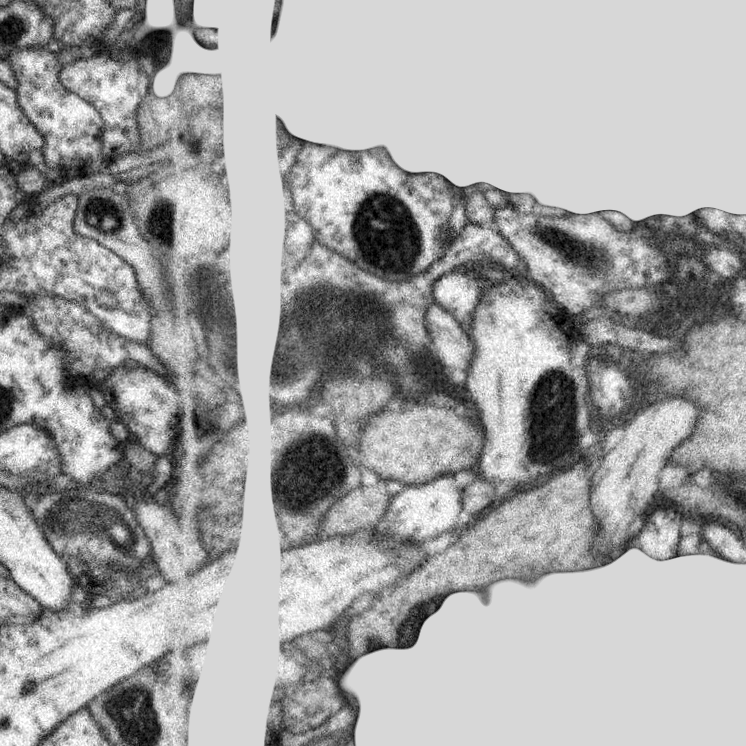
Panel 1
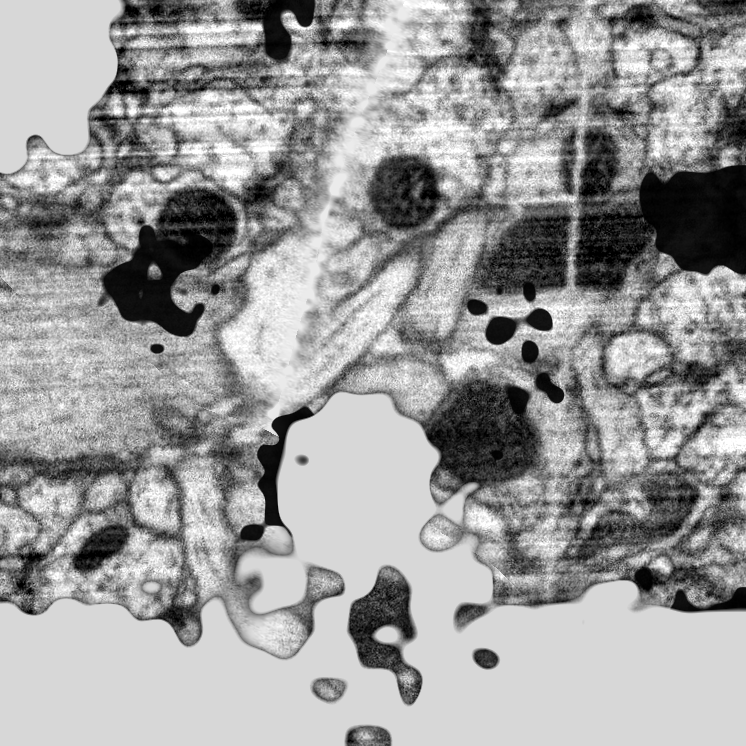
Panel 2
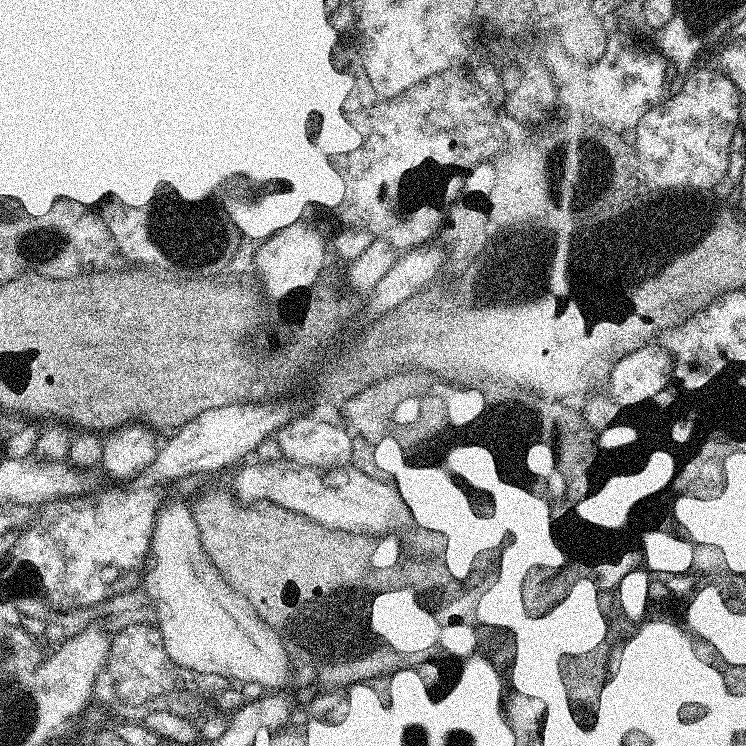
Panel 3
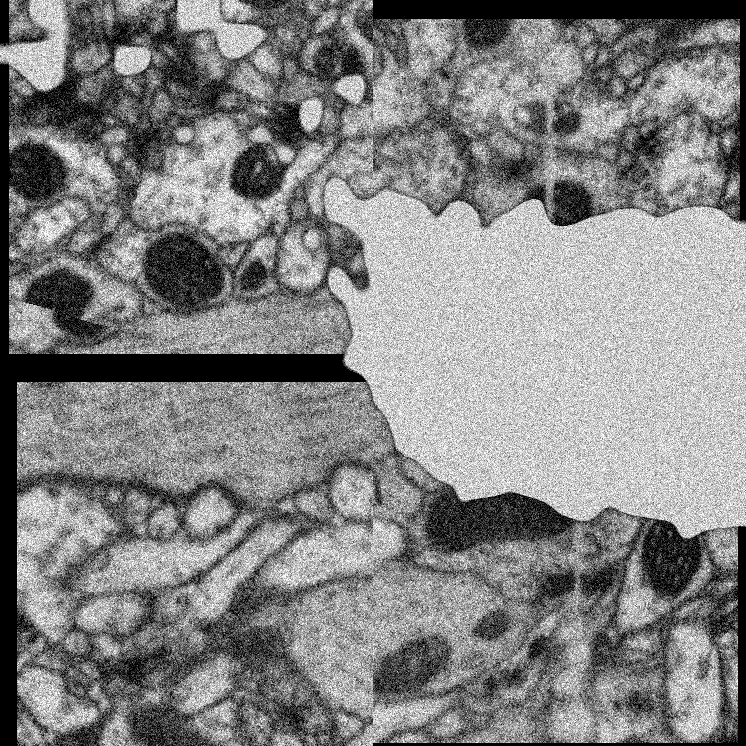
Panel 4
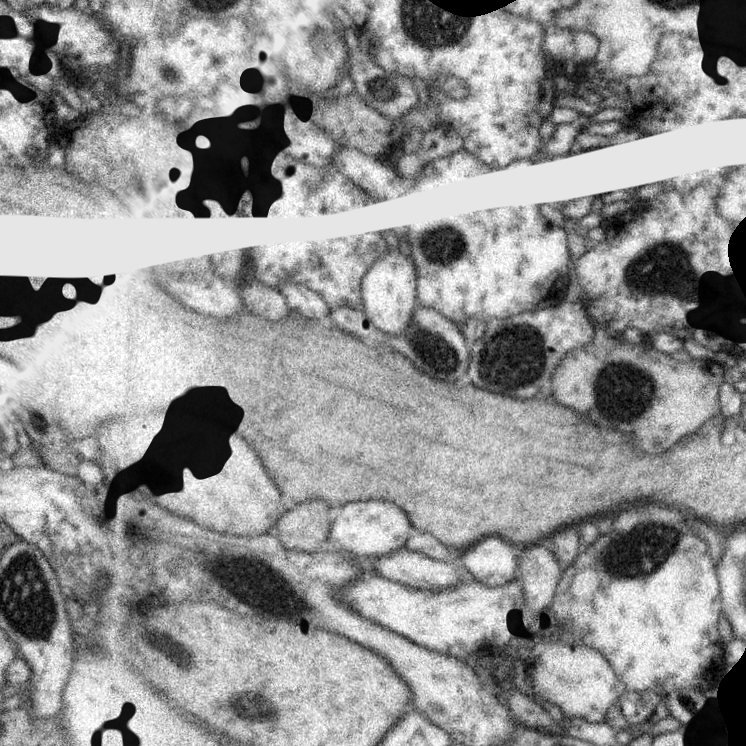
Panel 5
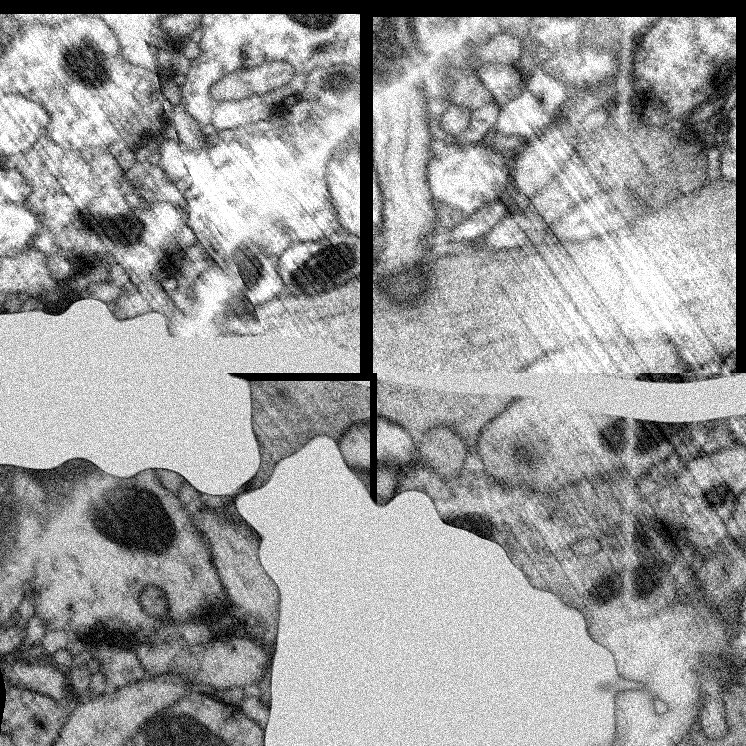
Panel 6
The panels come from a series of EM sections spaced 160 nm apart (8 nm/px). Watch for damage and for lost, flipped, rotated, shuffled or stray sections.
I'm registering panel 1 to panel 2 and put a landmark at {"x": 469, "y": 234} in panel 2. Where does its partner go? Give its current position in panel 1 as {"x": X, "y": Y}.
{"x": 327, "y": 275}

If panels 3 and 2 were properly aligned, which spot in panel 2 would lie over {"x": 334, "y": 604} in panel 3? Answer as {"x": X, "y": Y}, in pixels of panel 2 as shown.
{"x": 382, "y": 605}

